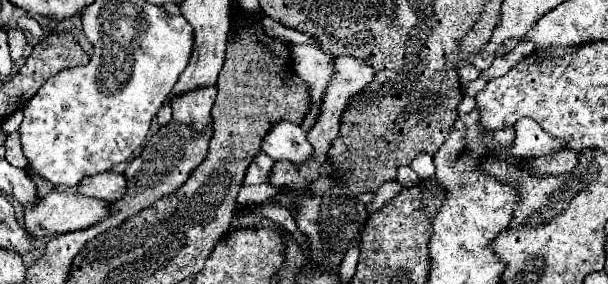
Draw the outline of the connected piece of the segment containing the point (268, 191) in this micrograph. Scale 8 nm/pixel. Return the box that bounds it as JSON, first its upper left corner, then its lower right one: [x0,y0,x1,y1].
[238,183,280,205]

